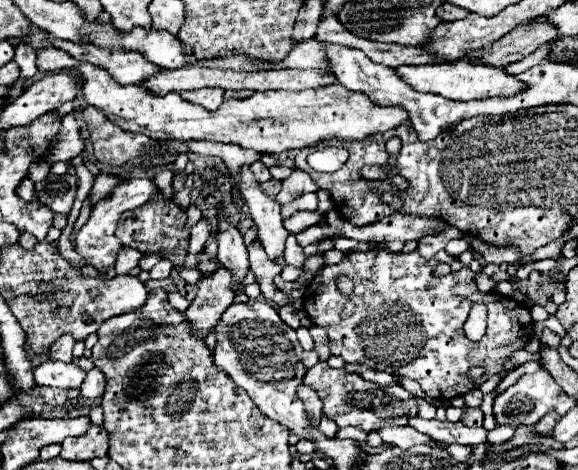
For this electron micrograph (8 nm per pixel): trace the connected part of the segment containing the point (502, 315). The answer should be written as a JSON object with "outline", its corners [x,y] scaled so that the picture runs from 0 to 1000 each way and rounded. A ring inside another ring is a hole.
{"outline":[[[645,530],[631,538],[604,538],[590,560],[562,564],[559,577],[542,589],[538,615],[528,615],[528,662],[545,691],[566,700],[573,751],[590,760],[597,772],[625,772],[625,734],[618,734],[618,717],[625,717],[625,683],[638,683],[652,657],[687,657],[687,666],[701,657],[701,666],[715,666],[715,674],[728,683],[728,700],[735,700],[735,734],[728,734],[728,751],[721,751],[715,768],[687,777],[680,798],[704,798],[725,811],[746,849],[784,849],[804,840],[843,811],[853,794],[867,794],[870,772],[884,760],[884,747],[905,743],[912,734],[912,726],[922,717],[922,683],[908,649],[856,619],[832,623],[822,606],[818,581],[811,581],[804,568],[780,577],[763,594],[749,589],[746,572],[763,555],[777,560],[777,543],[770,534],[756,543],[756,555],[739,555],[721,534],[676,538],[670,530]],[[590,581],[600,581],[614,602],[611,628],[604,636],[597,636],[597,628],[580,606],[580,594]],[[822,640],[836,640],[843,649],[846,674],[839,717],[818,730],[804,717],[801,687]],[[818,777],[843,781],[829,811],[815,811],[808,802],[808,789]]]}

